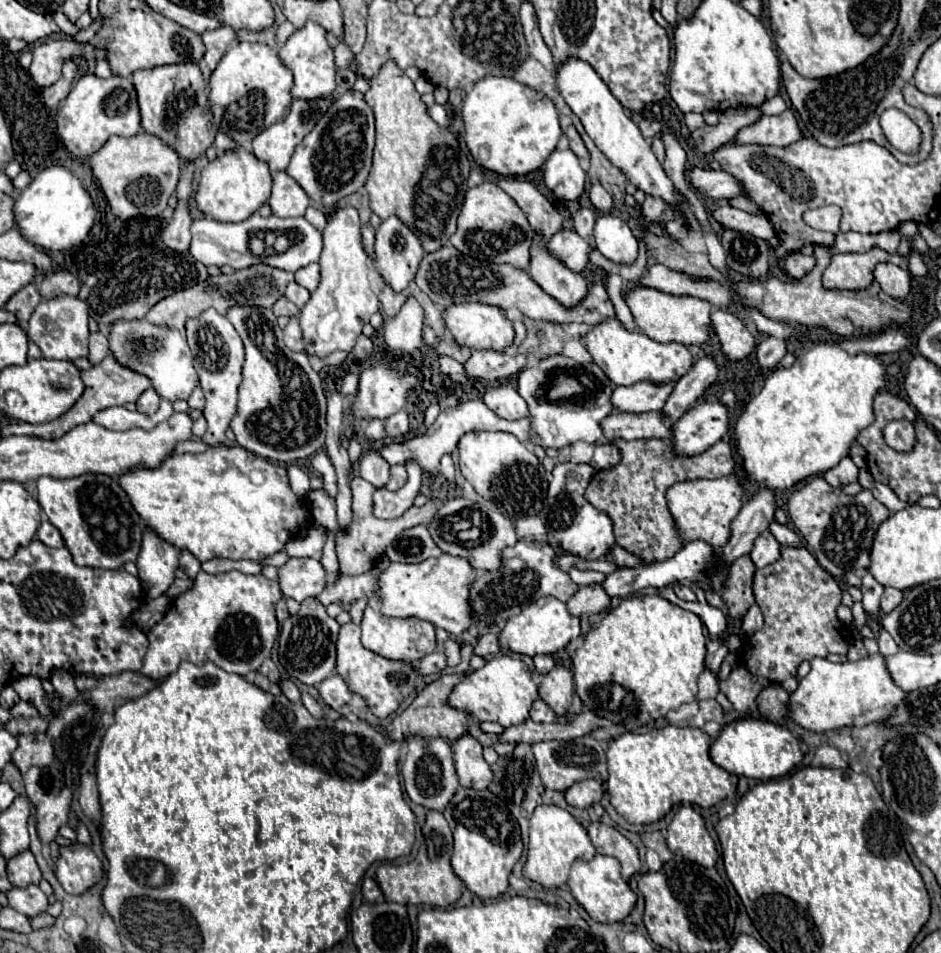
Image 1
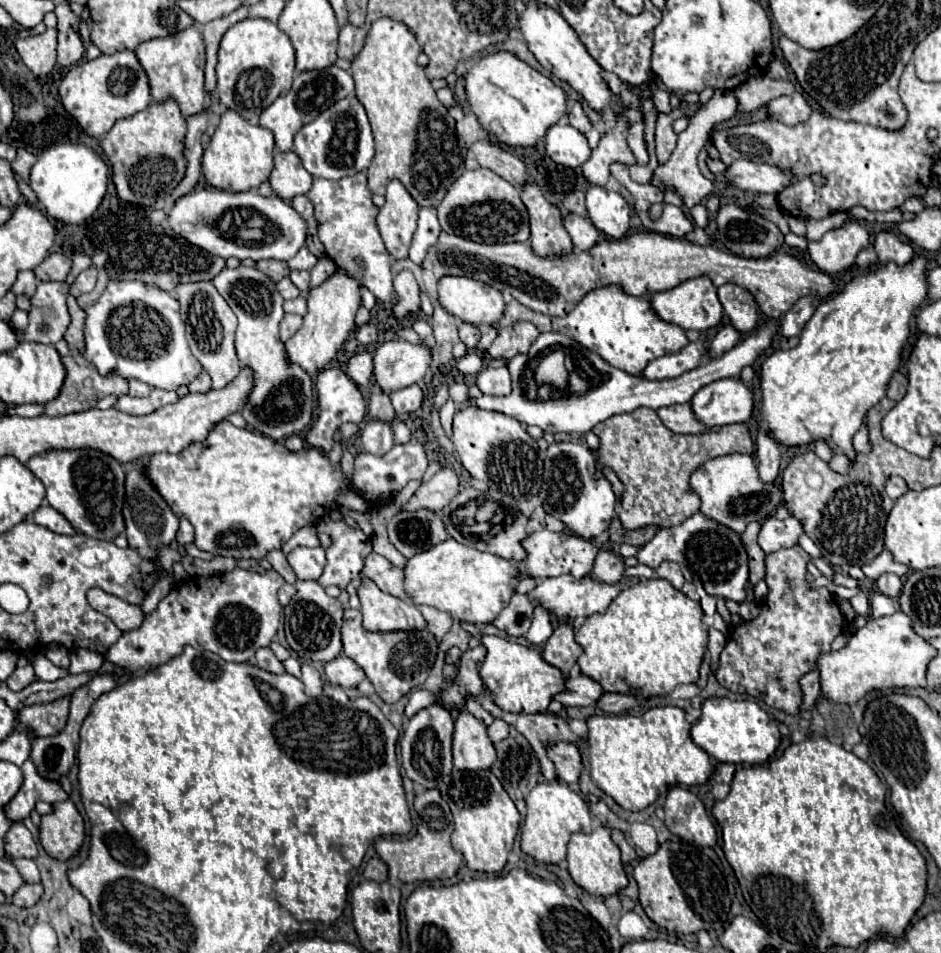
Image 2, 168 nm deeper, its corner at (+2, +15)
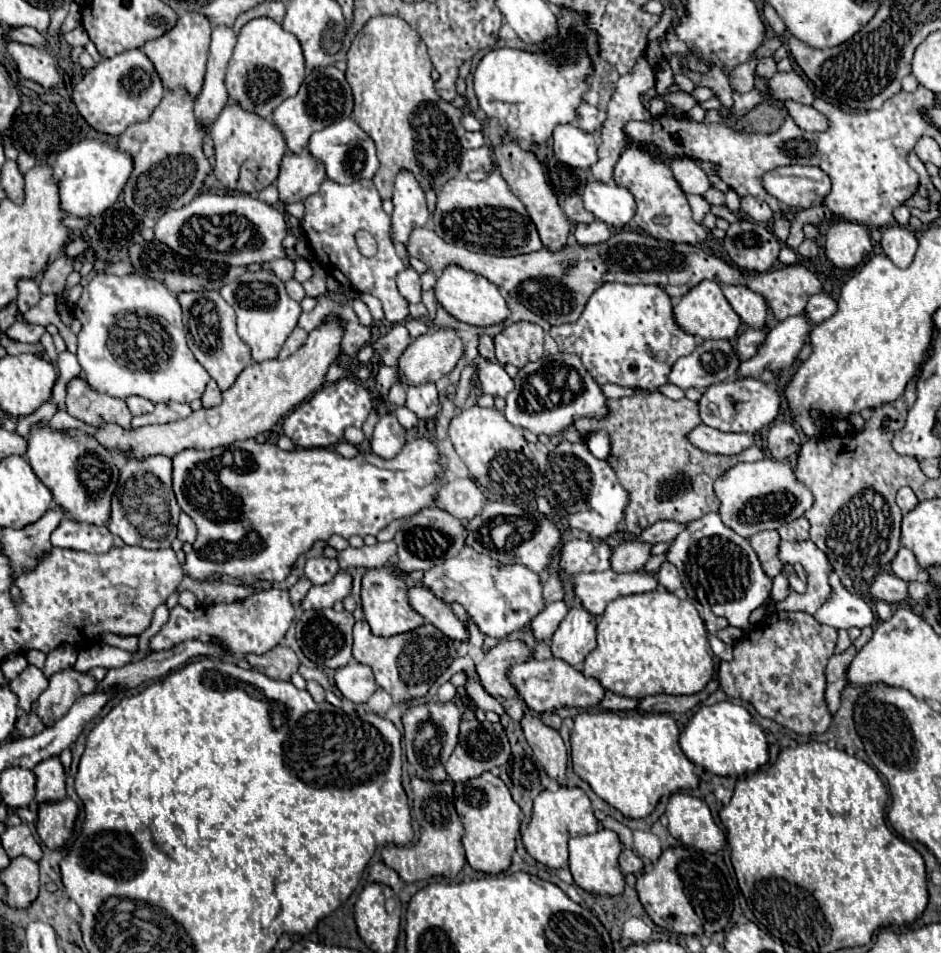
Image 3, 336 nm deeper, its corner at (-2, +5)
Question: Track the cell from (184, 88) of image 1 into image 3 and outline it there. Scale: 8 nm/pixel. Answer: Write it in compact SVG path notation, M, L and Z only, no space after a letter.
M185 12L183 16L177 18L175 26L167 34L163 34L151 42L145 42L143 52L155 64L155 70L167 90L183 86L193 98L197 98L197 94L203 86L203 78L205 78L209 38L211 38L211 22L207 20L207 16L203 16L199 12Z

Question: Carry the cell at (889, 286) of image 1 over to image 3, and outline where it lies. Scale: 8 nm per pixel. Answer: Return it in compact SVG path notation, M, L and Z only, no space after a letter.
M887 226L883 228L881 238L883 252L899 266L907 268L913 262L915 250L917 250L917 234L905 226Z

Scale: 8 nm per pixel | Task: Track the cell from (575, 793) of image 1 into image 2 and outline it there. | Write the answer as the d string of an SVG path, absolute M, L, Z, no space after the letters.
M559 742L557 746L553 746L549 750L549 758L553 760L553 764L557 768L557 776L565 784L573 786L573 784L579 782L581 772L583 772L583 760L581 760L581 754L579 754L577 746Z

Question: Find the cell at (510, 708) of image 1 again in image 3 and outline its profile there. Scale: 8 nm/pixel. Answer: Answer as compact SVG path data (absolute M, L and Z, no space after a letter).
M531 658L519 666L513 666L511 682L517 688L519 696L535 712L545 712L545 710L563 708L563 706L579 706L579 708L597 706L605 696L605 688L601 686L599 680L585 678L579 670L575 670L571 664L567 664L559 658L551 658L551 660Z

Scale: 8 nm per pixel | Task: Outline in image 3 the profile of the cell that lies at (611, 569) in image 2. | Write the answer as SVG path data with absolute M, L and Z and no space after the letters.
M627 540L627 542L619 544L613 550L611 568L615 572L637 572L651 558L651 548L653 548L653 544L637 542L637 540Z

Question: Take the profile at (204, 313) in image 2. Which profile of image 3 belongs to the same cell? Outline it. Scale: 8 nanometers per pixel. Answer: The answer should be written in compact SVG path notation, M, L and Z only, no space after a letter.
M199 290L199 292L181 292L177 296L183 308L183 328L187 344L199 364L209 372L221 390L227 390L237 380L239 372L247 368L251 360L251 348L237 336L235 328L235 310L221 298L217 290Z

